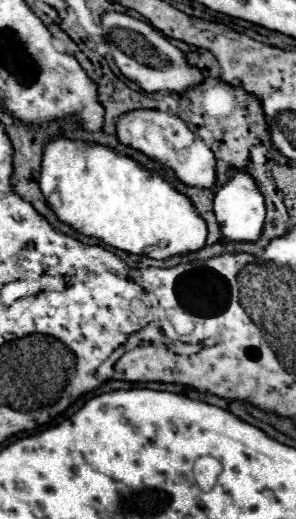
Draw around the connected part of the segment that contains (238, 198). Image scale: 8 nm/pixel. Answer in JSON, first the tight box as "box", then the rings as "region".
{"box":[214,173,264,243],"region":[[[234,173],[226,185],[222,185],[214,197],[214,215],[222,235],[232,243],[256,243],[264,229],[264,197],[256,189],[254,179],[248,173]]]}

